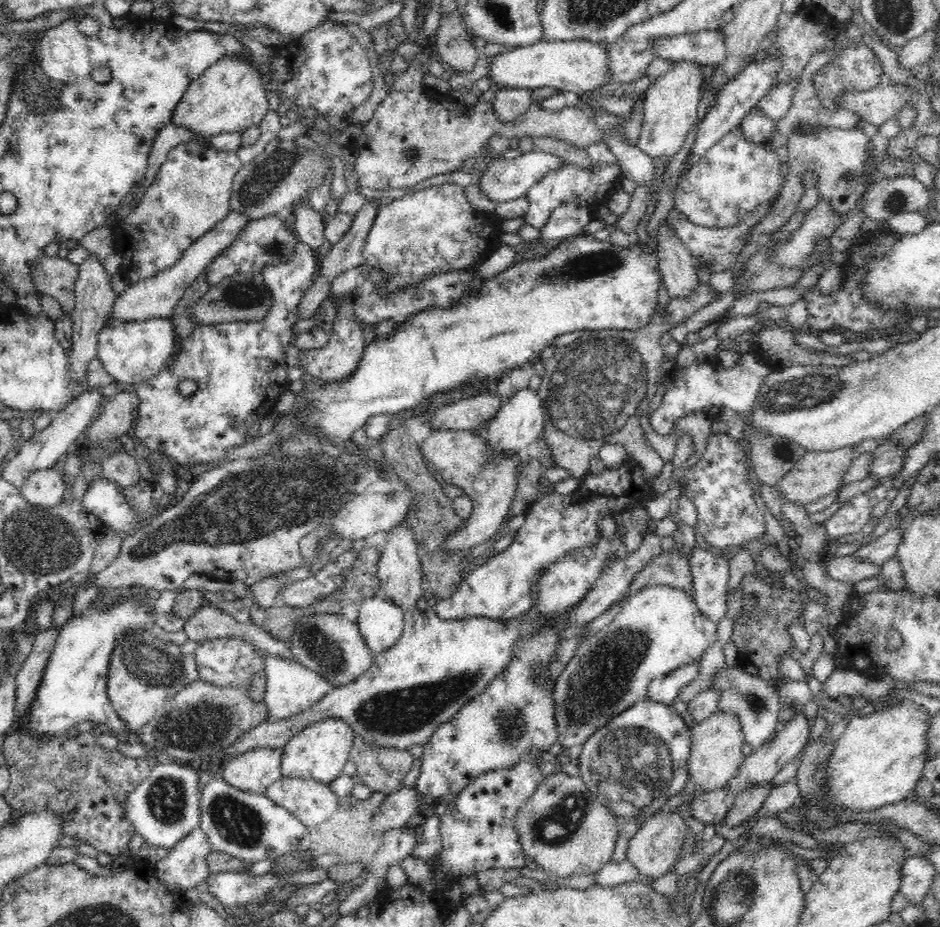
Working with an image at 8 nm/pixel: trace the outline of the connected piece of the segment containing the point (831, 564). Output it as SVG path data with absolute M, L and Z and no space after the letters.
M850 555L835 557L834 560L826 562L826 571L828 571L828 577L852 583L862 582L866 578L876 578L882 572L880 565L863 562Z

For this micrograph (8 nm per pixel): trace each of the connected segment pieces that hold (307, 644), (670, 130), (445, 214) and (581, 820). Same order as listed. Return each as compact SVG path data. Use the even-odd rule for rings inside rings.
M342 613L302 615L295 624L290 648L295 660L316 671L336 688L363 675L374 662L358 623L351 622Z
M682 61L676 63L671 69L668 69L663 76L652 81L646 90L646 98L643 104L643 122L637 146L640 150L651 156L654 160L674 156L684 144L686 134L697 122L697 110L701 99L703 98L702 85L705 84L704 74L702 74L702 65L692 61Z
M440 184L418 192L404 195L402 198L384 204L378 210L378 217L364 242L362 255L366 264L382 272L386 272L387 281L378 284L379 292L390 296L394 290L402 290L407 286L416 286L428 276L444 274L450 270L472 270L476 262L485 261L496 250L502 234L496 222L500 219L487 212L472 208L466 199L464 187L458 184Z
M560 770L544 777L542 784L538 784L536 792L518 808L516 812L516 831L526 858L534 860L548 874L553 877L569 878L598 872L608 864L614 854L614 846L618 838L618 818L613 816L610 809L604 806L593 793L588 790L586 783L580 776L570 776Z

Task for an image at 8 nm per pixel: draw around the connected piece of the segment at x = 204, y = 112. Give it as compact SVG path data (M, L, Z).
M232 55L216 61L194 80L178 102L170 123L188 128L195 133L192 140L210 140L222 133L242 133L250 126L260 124L268 110L267 91L261 70L242 55Z

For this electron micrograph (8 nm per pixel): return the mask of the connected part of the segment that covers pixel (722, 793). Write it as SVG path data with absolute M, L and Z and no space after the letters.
M728 788L702 792L690 802L690 812L694 819L705 824L718 824L728 816L728 810L734 804L734 798L736 795L728 791Z

